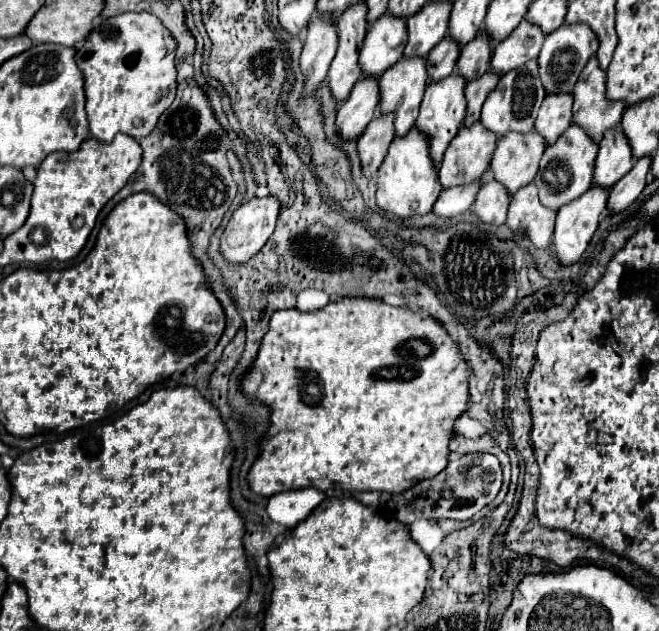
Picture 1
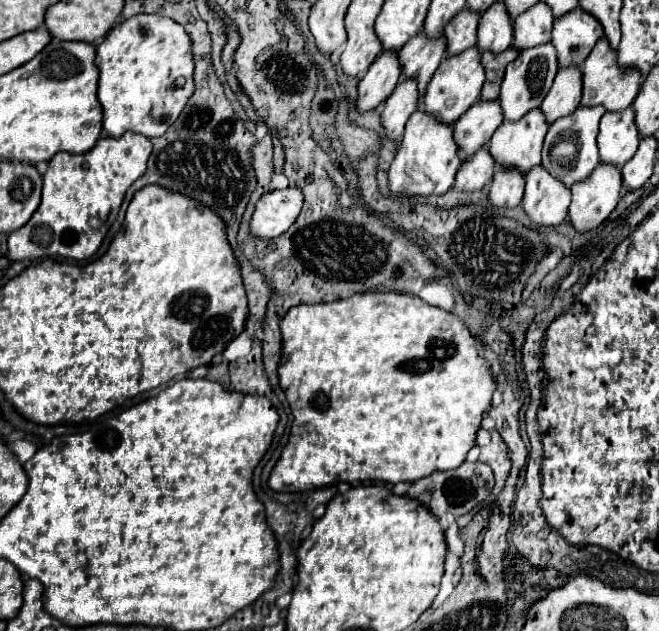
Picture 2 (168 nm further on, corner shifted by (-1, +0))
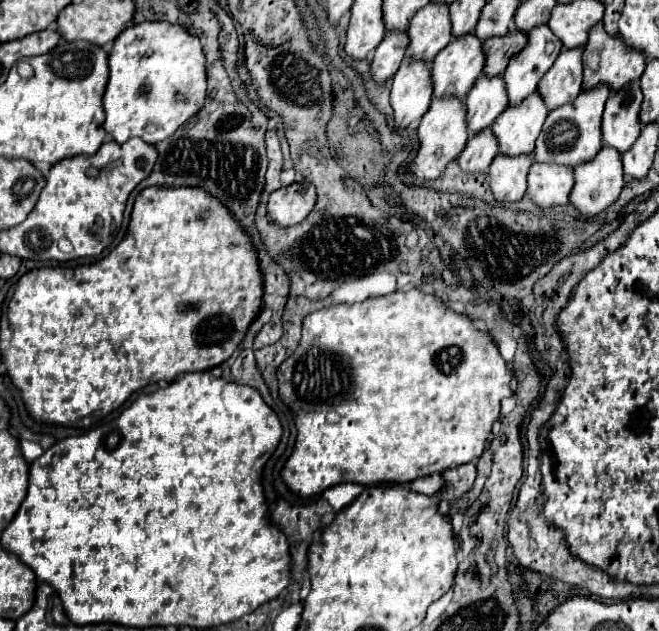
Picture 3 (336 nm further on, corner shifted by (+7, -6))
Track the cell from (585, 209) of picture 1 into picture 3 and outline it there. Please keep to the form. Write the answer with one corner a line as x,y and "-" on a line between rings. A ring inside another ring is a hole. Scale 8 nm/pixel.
602,147
598,151
596,157
592,157
590,161
578,163
574,167
574,191
570,193
570,201
576,205
576,209
584,215
584,217
594,217
596,213
600,213
602,209
606,209
608,205
612,205
622,187
624,187
624,171
622,171
622,155
614,149
614,147

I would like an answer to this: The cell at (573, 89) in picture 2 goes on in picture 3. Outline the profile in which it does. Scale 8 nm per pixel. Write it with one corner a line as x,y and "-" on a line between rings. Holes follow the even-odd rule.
584,47
564,49
542,77
542,83
538,83
548,109
556,109
578,97
582,89
582,51

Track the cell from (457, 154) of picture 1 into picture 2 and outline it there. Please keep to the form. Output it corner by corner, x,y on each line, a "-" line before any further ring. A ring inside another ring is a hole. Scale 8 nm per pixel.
482,101
474,103
454,125
454,141
462,159
466,161
478,149
482,149
494,131
502,123
502,109
498,109
498,101
490,105
482,105

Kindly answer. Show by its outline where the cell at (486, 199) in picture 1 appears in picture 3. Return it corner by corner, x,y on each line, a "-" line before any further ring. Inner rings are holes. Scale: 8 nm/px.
498,153
488,169
490,189
500,203
512,203
524,197
528,185
526,175
530,165
534,163
534,155
502,155

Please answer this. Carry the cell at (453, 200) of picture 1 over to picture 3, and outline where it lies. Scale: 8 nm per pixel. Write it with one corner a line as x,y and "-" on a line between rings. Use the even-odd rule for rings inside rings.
486,127
484,131
478,131
468,137
468,143
460,153
458,161
460,167
468,173
486,173
496,155
498,155
498,139
492,127

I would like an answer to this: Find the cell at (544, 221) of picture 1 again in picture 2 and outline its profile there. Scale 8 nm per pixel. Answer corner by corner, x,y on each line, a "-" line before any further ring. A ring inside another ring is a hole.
540,165
526,175
526,189
522,197
522,209
538,223
556,227
566,219
570,205
570,189
550,177

